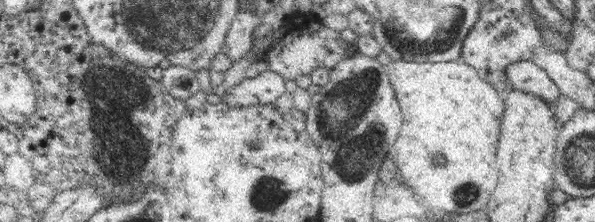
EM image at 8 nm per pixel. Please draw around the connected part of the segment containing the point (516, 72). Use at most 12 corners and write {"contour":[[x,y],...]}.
{"contour":[[535,62],[507,65],[514,89],[568,108],[557,84]]}

